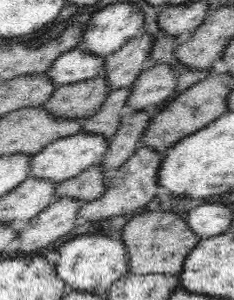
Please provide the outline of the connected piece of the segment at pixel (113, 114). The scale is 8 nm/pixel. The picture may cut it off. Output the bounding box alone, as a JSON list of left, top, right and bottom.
[82,86,132,141]

